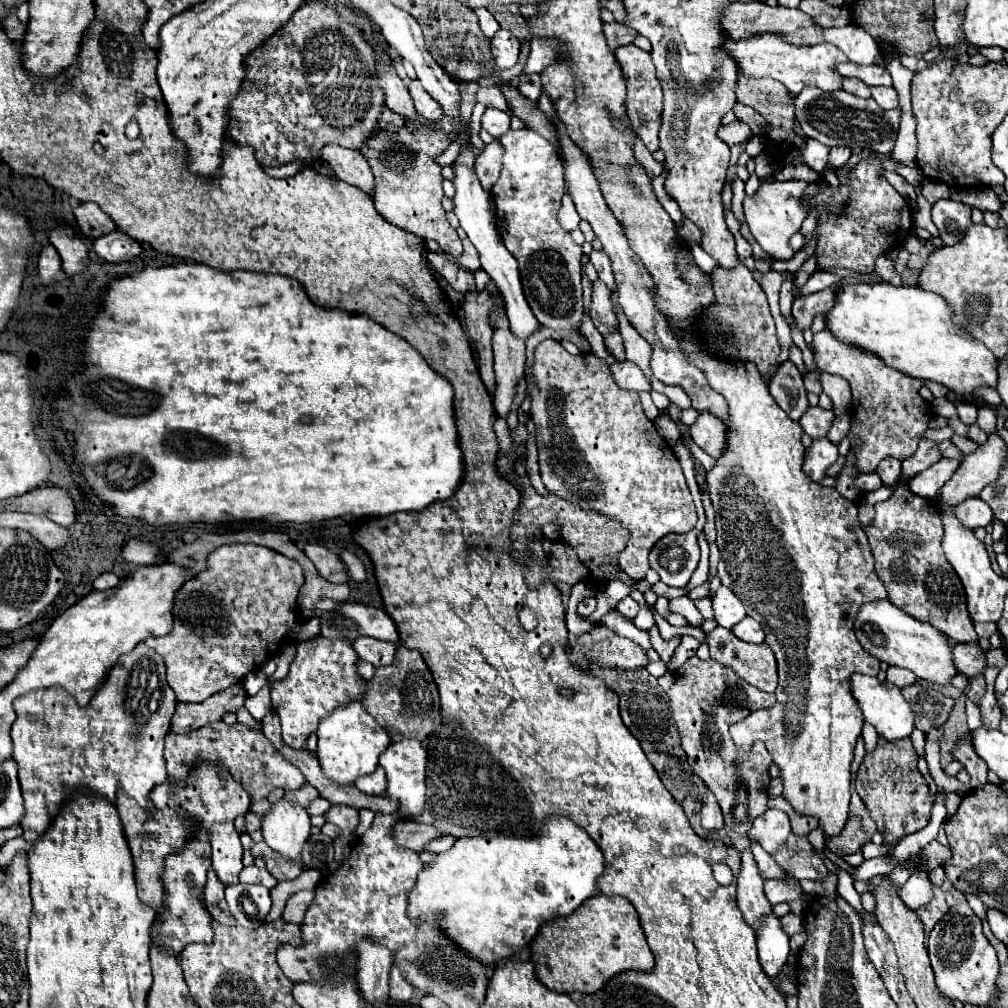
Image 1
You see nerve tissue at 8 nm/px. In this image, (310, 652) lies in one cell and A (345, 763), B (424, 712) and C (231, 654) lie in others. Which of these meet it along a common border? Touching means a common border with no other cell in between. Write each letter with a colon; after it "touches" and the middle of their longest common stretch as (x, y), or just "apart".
A: touches (332, 711)
B: touches (364, 691)
C: touches (309, 639)

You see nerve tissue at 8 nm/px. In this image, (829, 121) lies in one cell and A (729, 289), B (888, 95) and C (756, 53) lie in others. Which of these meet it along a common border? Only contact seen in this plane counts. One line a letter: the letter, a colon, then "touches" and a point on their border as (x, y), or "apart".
A: apart
B: touches (882, 107)
C: touches (819, 89)

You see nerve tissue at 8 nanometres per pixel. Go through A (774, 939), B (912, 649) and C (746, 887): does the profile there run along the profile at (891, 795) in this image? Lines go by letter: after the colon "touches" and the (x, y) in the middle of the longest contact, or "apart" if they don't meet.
A: apart
B: apart
C: apart

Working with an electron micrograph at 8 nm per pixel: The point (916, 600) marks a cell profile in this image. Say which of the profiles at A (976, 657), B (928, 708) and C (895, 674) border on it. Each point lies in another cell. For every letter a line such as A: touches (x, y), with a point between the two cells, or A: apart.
A: touches (964, 642)
B: apart
C: apart

